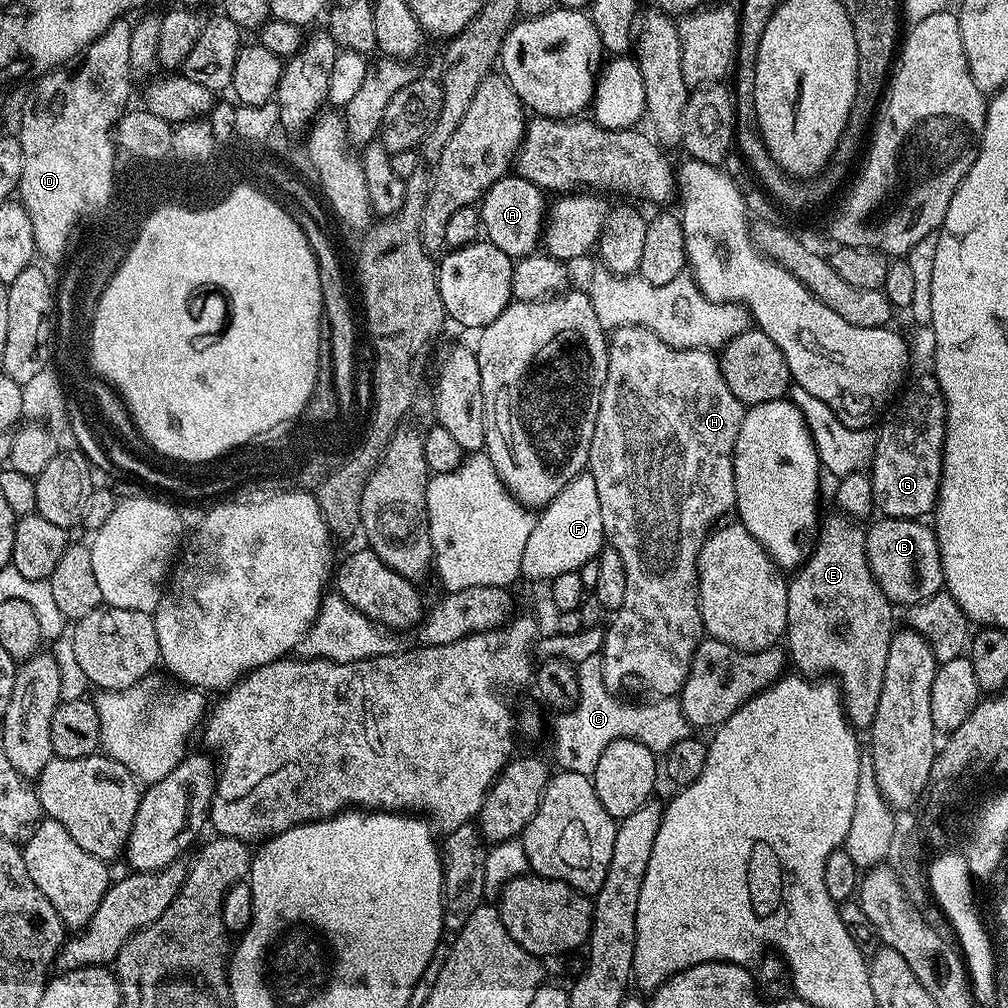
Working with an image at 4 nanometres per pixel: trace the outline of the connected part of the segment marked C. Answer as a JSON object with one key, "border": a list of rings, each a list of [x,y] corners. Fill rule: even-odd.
{"border":[[[600,656],[586,658],[586,662],[576,668],[576,673],[580,697],[574,707],[557,715],[560,716],[556,720],[560,737],[552,744],[552,752],[563,771],[591,777],[598,766],[598,758],[602,758],[602,750],[615,740],[637,740],[651,752],[663,754],[674,742],[682,742],[682,738],[690,735],[690,725],[686,714],[682,714],[679,699],[652,698],[649,704],[627,704],[619,700],[617,693],[606,686]]]}

